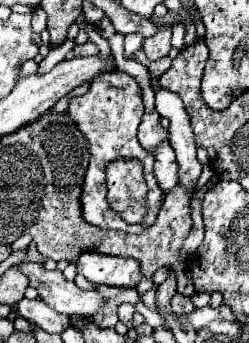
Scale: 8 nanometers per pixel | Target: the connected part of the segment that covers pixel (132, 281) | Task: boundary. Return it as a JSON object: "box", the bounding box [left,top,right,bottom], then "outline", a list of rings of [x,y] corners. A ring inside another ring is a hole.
{"box":[76,254,142,288],"outline":[[[82,254],[76,262],[78,274],[82,274],[92,284],[110,284],[134,288],[142,274],[138,272],[138,262],[132,258],[114,258],[106,254]]]}

